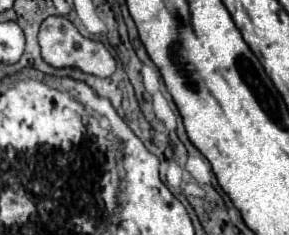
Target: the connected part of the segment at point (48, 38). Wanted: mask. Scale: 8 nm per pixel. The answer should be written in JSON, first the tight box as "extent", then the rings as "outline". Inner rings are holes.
{"extent":[39,16,115,78],"outline":[[[49,16],[39,30],[39,46],[43,60],[53,68],[79,68],[85,74],[93,74],[99,78],[107,78],[115,70],[115,60],[109,50],[95,40],[83,38],[79,30],[63,16]]]}

